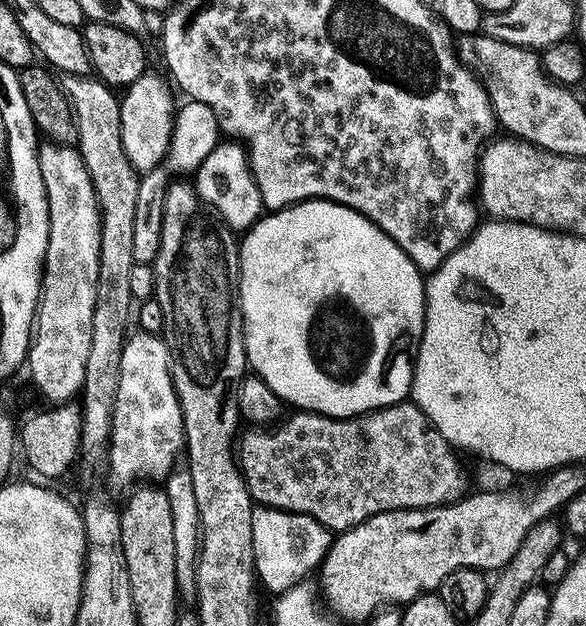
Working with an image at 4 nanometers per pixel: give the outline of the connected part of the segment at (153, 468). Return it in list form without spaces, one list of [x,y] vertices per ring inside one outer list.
[[[133,332],[122,351],[118,395],[112,408],[112,434],[106,460],[108,477],[116,485],[163,482],[177,467],[183,449],[184,420],[172,382],[168,344],[155,333]]]

